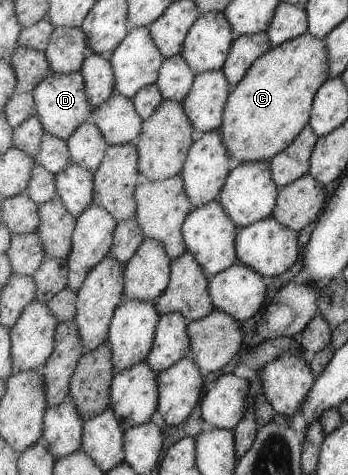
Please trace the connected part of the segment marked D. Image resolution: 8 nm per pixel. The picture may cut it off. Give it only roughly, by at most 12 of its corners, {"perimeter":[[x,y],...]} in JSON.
{"perimeter":[[54,72],[36,86],[38,116],[68,140],[90,122],[81,72]]}

